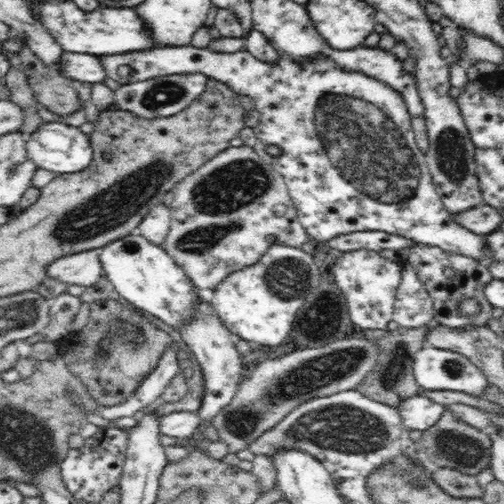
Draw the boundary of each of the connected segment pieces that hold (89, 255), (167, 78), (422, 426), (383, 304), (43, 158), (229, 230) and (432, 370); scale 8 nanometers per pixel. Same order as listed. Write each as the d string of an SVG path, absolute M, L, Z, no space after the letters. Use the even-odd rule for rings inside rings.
M102 247L57 258L46 268L44 276L57 278L60 282L66 282L67 285L92 286L103 276L100 250Z
M198 72L198 74L168 74L121 85L115 91L114 106L119 110L132 112L139 118L168 118L186 110L192 102L198 99L206 91L209 77Z
M423 394L404 399L398 406L398 413L408 430L426 430L434 426L444 414L446 407L430 400Z
M366 249L350 251L348 252L348 254L343 254L344 256L341 256L336 261L335 265L332 268L332 272L334 274L335 284L338 284L338 288L340 288L342 294L344 294L344 296L346 297L350 320L359 329L386 329L388 322L390 322L390 320L393 320L395 296L402 278L402 266L400 262L390 261L378 255L378 252L376 251Z
M43 122L33 134L27 136L26 149L30 160L38 168L50 170L58 175L80 172L93 160L93 147L89 136L80 127L68 126L60 122Z
M238 146L238 148L228 148L222 150L218 155L214 156L212 160L208 160L206 164L203 164L191 172L184 180L181 180L173 188L173 201L172 205L169 207L171 213L171 226L169 229L168 236L166 240L161 244L161 247L184 269L184 273L190 277L190 280L194 283L198 289L200 288L210 288L214 290L218 284L220 284L227 274L234 272L235 270L240 270L245 266L250 266L258 260L261 256L268 250L268 247L272 243L282 243L282 245L301 247L305 242L310 242L312 239L306 232L306 229L302 227L302 224L297 219L297 211L294 209L294 204L291 201L291 196L288 196L289 190L280 190L284 186L283 176L279 175L266 161L264 161L258 154L253 150L252 147L248 146Z
M424 346L423 349L412 355L413 375L416 379L417 390L437 391L449 390L482 396L483 390L488 388L489 382L483 372L468 358L458 352L442 350L438 347Z

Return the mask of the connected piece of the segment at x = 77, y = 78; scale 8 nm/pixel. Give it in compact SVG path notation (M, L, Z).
M64 51L60 56L60 66L57 68L62 75L68 76L77 83L96 84L107 78L104 65L100 63L100 57L93 54Z

